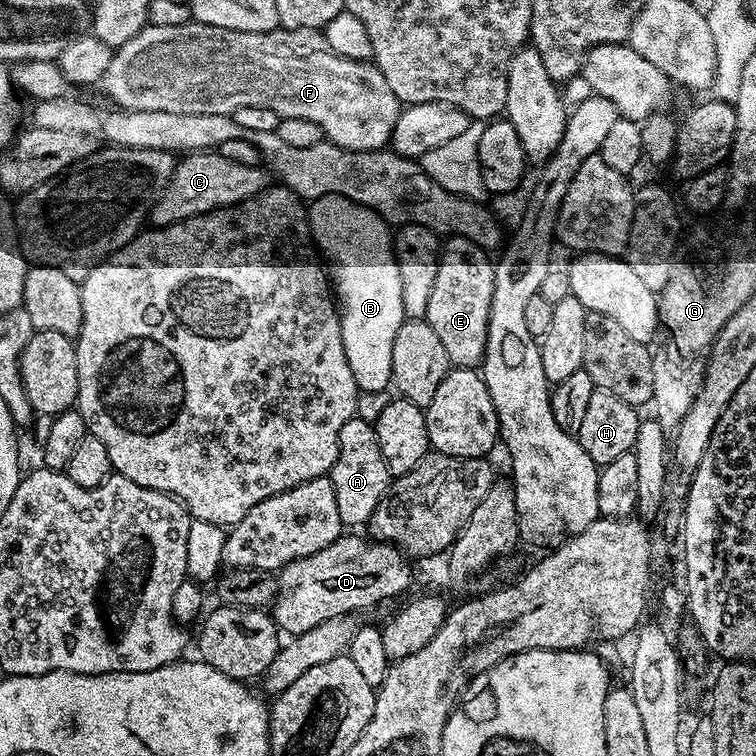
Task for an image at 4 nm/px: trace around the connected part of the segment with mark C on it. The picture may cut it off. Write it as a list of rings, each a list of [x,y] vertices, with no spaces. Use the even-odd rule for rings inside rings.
[[[216,150],[185,155],[172,171],[172,178],[160,199],[153,204],[151,223],[156,226],[178,224],[191,216],[202,216],[205,212],[215,212],[217,208],[226,208],[240,204],[243,200],[250,200],[264,191],[264,176],[266,177],[266,172],[263,167],[230,163]]]

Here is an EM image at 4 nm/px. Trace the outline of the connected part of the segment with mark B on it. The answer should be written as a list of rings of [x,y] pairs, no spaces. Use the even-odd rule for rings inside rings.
[[[322,196],[311,201],[310,227],[312,239],[330,273],[340,313],[342,346],[346,348],[346,362],[350,362],[356,387],[361,393],[387,389],[392,382],[390,354],[394,354],[394,334],[398,334],[398,326],[406,319],[402,310],[402,280],[398,278],[394,240],[390,232],[388,236],[389,225],[363,204],[356,204],[344,196]]]

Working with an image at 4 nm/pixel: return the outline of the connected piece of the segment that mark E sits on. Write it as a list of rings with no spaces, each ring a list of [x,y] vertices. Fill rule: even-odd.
[[[448,236],[440,246],[438,272],[434,274],[424,319],[442,341],[449,365],[458,368],[479,369],[483,362],[496,268],[493,257],[488,256],[480,245],[461,236]]]

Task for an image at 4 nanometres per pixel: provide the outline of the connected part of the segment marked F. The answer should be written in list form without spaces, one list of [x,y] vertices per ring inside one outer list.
[[[189,22],[182,26],[154,26],[148,24],[137,36],[130,38],[123,46],[112,53],[110,66],[106,66],[106,74],[102,81],[102,89],[113,100],[115,107],[120,110],[166,110],[166,114],[222,114],[231,116],[240,108],[258,106],[274,110],[283,119],[302,118],[306,122],[314,122],[324,132],[324,140],[336,144],[351,152],[375,152],[383,149],[391,141],[394,122],[398,122],[402,105],[400,99],[386,86],[386,78],[377,70],[375,63],[367,60],[351,60],[342,58],[330,50],[323,31],[314,28],[275,28],[272,32],[243,32],[242,30],[226,30],[222,26],[197,24]]]

